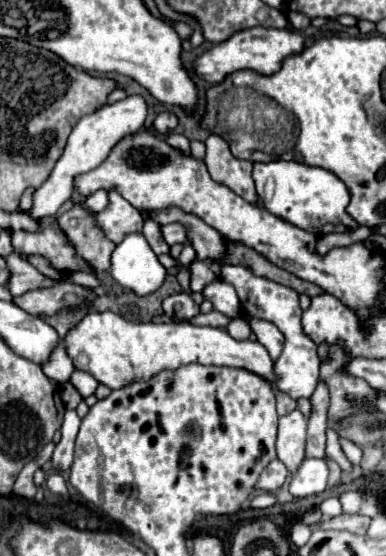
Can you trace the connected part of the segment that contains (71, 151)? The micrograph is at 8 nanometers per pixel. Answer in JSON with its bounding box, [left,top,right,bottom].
[30,94,146,220]

